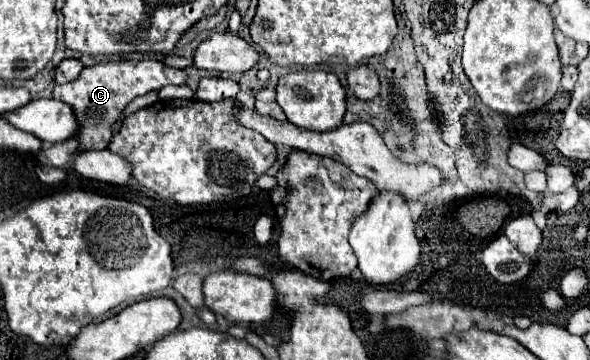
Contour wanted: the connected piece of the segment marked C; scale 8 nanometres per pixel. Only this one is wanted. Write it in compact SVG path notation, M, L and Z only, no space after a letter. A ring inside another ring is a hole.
M152 58L98 62L94 66L84 68L74 82L56 84L52 90L52 96L56 100L70 104L74 110L78 110L78 122L82 124L82 136L76 136L76 138L80 140L80 150L104 150L112 138L110 126L116 122L124 106L132 102L134 98L144 96L152 90L160 90L168 84L174 84L174 86L188 84L186 70L170 68L162 64L160 60L152 60Z

